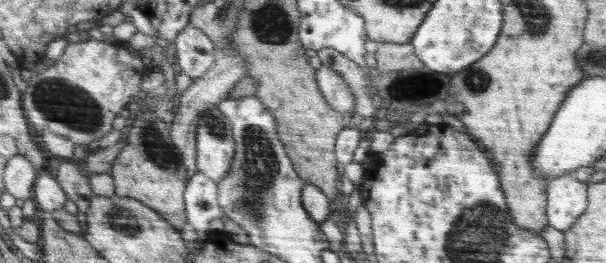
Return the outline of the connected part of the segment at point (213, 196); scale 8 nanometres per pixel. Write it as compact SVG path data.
M196 171L184 193L185 210L198 235L198 244L203 243L214 218L224 218L218 203L217 184L202 171Z

